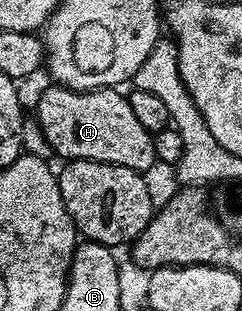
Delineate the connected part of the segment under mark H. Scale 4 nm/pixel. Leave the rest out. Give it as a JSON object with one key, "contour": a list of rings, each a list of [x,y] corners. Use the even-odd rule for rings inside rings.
{"contour":[[[59,84],[49,87],[49,90],[41,92],[36,102],[34,121],[42,128],[57,159],[94,160],[141,172],[148,172],[151,166],[157,165],[154,135],[142,128],[127,97],[119,89],[70,90]]]}

